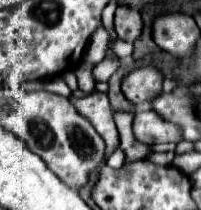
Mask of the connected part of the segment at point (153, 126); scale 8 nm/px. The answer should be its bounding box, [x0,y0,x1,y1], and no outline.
[133,110,183,144]

